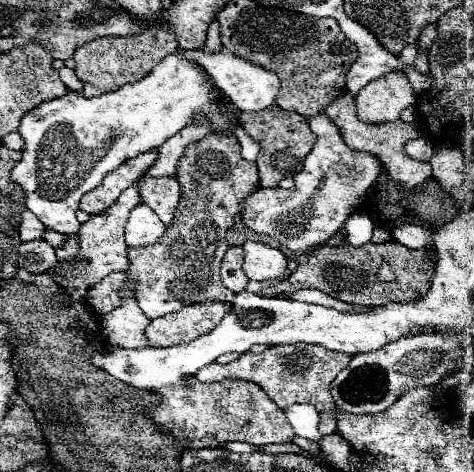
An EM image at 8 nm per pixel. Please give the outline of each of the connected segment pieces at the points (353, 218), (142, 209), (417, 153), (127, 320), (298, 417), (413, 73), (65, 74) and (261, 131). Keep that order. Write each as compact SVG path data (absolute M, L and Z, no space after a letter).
M354 211L348 219L346 219L346 239L350 245L358 247L362 243L368 243L372 237L372 229L374 223L370 221L370 217L362 211Z
M138 205L132 209L128 223L126 223L126 245L128 247L148 247L150 243L156 243L164 235L166 227L156 217L154 211L146 205Z
M418 137L418 139L412 139L410 143L406 143L404 147L404 153L416 161L428 161L434 153L432 145L424 139L424 137Z
M128 279L120 289L120 299L122 299L120 307L110 311L102 319L102 335L110 345L134 347L134 349L148 347L144 329L150 323L150 319L138 307L134 289L136 289L134 279Z
M304 403L304 405L290 405L284 411L288 423L292 425L294 433L298 437L306 437L312 441L320 441L320 431L318 431L318 423L320 423L320 413L316 411L316 407Z
M408 67L408 69L404 69L404 71L406 71L406 75L410 77L410 83L412 83L412 87L416 89L416 93L422 93L424 89L430 87L430 75L418 73L414 67Z
M62 67L60 71L60 79L72 89L72 91L76 91L76 93L82 93L82 81L74 75L74 69L68 69L68 67Z
M276 103L258 111L258 113L242 113L238 111L238 121L246 129L246 133L260 143L260 153L256 159L258 175L260 175L260 187L278 187L278 183L284 177L292 177L302 169L302 163L308 155L308 151L316 143L316 135L312 133L308 121L298 115L280 109Z

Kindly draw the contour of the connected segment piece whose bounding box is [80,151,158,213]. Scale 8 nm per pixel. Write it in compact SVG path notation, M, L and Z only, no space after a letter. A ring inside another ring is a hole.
M148 151L122 163L122 167L110 171L96 189L88 191L82 197L80 209L86 213L104 213L118 199L118 195L126 191L154 163L156 157L156 151Z

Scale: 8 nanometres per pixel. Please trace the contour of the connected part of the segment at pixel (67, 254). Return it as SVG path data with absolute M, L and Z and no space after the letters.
M66 235L67 240L62 247L56 250L57 259L60 261L74 259L80 249L77 235Z

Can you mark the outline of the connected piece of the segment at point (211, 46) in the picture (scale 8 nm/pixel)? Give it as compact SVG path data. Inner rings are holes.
M214 19L212 25L208 27L208 39L206 39L202 51L204 51L204 53L218 53L218 51L222 51L220 31L218 31L218 21L216 21L216 19Z

